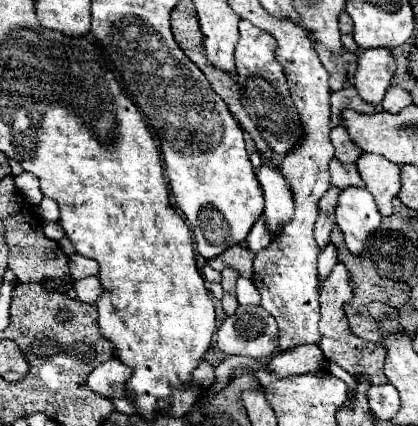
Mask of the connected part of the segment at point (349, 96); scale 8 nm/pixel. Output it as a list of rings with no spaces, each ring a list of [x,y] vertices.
[[[344,88],[338,92],[330,94],[330,102],[332,102],[332,124],[340,126],[342,124],[342,114],[344,110],[356,110],[360,114],[372,114],[376,112],[374,106],[370,106],[368,102],[364,102],[354,88]]]

